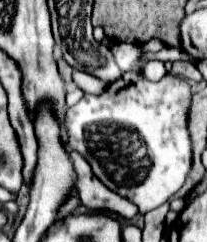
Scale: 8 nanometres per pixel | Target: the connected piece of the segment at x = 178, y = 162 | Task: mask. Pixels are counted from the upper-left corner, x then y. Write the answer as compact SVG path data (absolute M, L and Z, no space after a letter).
M123 42L123 44L113 44L113 46L111 46L111 52L113 52L115 62L117 62L119 68L123 70L123 76L121 76L119 80L115 80L113 84L109 84L107 90L105 90L101 96L89 96L89 94L85 94L85 96L79 100L79 104L75 104L73 108L67 108L69 146L71 146L73 150L81 150L81 154L83 154L83 156L87 158L87 162L91 164L93 174L95 174L109 190L113 190L113 192L121 194L123 198L131 200L131 202L139 208L139 214L147 214L149 210L153 210L153 208L161 206L163 202L167 202L167 200L183 186L183 182L185 182L185 178L187 178L187 174L189 174L189 170L191 170L191 138L187 136L187 110L189 110L191 88L189 88L189 84L187 84L185 80L181 80L181 78L177 78L177 76L163 76L159 82L149 82L149 80L145 80L145 78L143 78L143 66L141 66L141 68L137 66L137 64L139 64L139 46L135 46L135 44L127 44L127 42Z

